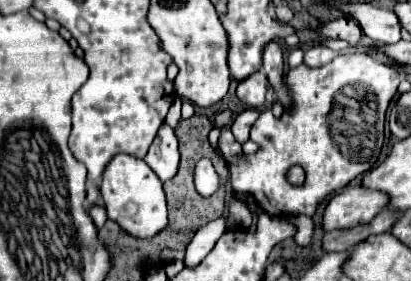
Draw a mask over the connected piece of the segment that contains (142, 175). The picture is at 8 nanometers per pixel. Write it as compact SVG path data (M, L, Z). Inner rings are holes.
M117 153L103 171L101 197L107 207L107 217L135 237L153 237L167 225L167 205L161 181L143 159Z

